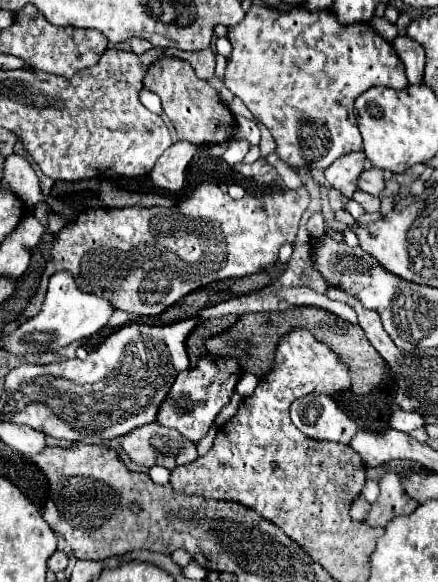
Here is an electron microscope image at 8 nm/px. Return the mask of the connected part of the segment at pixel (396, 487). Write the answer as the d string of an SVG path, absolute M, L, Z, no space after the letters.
M387 472L379 480L379 498L371 504L371 510L365 518L365 524L373 528L383 528L391 518L401 514L411 514L419 504L403 492L401 478L395 472Z

